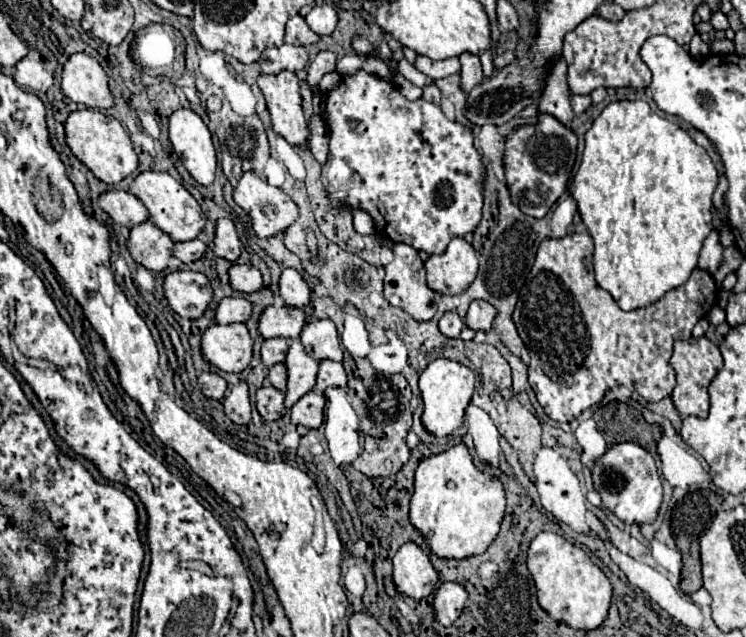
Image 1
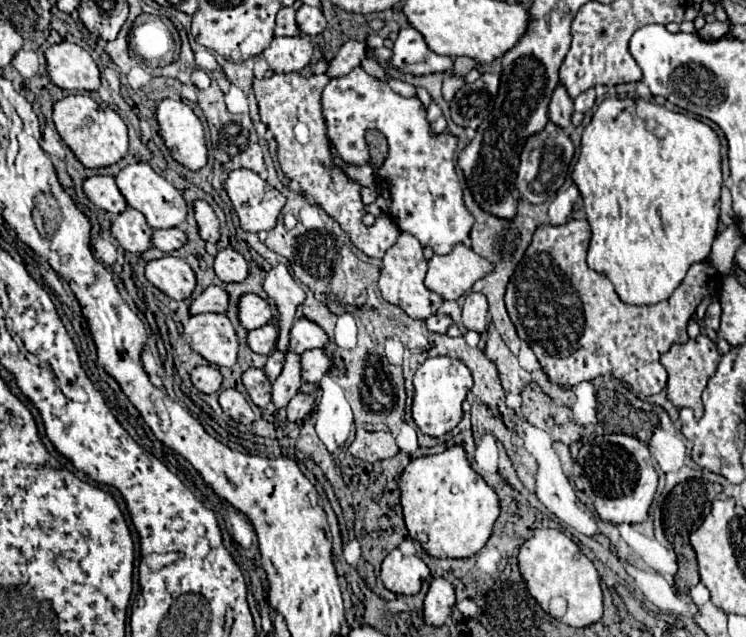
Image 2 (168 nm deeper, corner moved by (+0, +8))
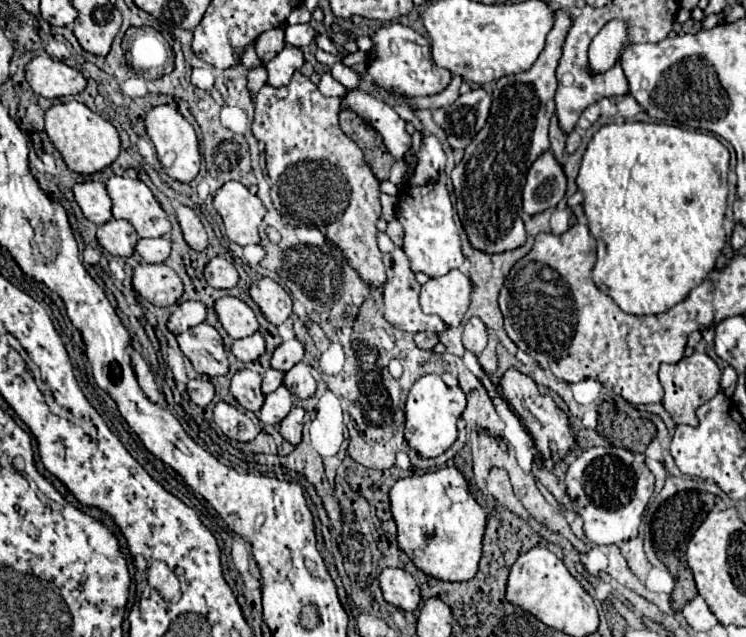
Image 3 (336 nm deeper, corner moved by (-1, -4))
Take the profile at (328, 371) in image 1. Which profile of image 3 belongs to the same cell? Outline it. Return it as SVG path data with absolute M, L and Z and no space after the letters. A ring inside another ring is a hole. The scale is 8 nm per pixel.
M305 362L295 364L295 368L291 368L291 370L285 374L283 384L285 384L297 398L309 398L309 396L315 394L315 388L317 388L315 378L311 376L311 366L305 364Z

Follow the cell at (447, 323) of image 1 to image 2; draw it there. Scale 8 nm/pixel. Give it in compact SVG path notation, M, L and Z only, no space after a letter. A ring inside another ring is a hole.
M434 314L430 318L426 318L426 328L432 330L432 332L438 332L438 334L444 334L448 330L448 326L452 324L450 316L442 316L442 314Z

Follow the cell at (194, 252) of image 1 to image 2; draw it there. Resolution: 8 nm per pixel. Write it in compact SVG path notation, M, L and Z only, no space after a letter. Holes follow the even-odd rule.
M166 228L152 232L152 246L170 254L186 244L186 234L180 228Z

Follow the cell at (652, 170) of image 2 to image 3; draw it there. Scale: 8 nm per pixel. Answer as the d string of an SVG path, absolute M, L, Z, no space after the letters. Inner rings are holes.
M623 122L623 124L605 124L601 126L591 142L587 144L587 150L583 154L581 170L577 176L577 186L583 192L583 210L589 222L589 230L593 238L597 240L597 262L593 268L593 282L601 292L611 296L619 308L627 314L661 314L669 310L671 306L679 304L687 298L689 290L695 288L713 268L715 260L721 254L725 246L725 230L723 230L723 218L725 218L725 206L727 206L727 170L729 170L729 152L727 148L711 134L705 132L693 132L683 130L675 126L667 126L661 122Z

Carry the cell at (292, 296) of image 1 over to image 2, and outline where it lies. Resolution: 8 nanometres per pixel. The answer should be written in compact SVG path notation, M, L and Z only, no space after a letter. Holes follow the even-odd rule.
M278 264L274 266L264 282L262 282L262 288L264 292L268 294L268 298L276 304L276 310L278 310L278 318L282 322L282 328L280 328L280 340L278 340L278 348L282 352L288 350L288 330L292 328L292 322L294 322L294 312L296 308L304 302L306 294L302 290L302 286L292 278L292 274L288 272L288 268L284 264Z

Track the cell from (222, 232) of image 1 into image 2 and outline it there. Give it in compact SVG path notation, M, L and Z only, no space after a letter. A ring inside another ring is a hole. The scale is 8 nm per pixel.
M196 200L194 202L194 218L198 224L198 232L202 236L202 240L206 242L218 242L220 232L218 232L218 218L214 214L214 210L210 208L208 202L204 200Z

